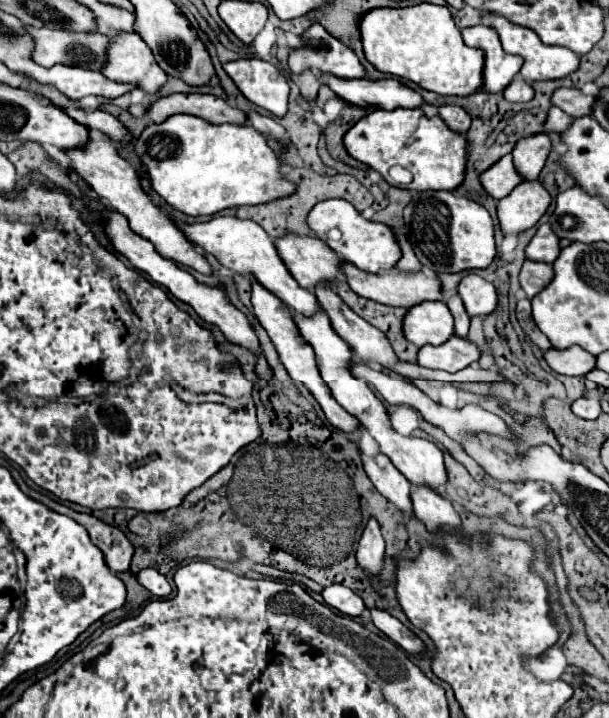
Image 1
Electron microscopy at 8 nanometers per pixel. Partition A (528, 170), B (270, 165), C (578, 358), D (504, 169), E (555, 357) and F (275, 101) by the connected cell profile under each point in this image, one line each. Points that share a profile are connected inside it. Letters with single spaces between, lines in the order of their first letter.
A
B
C E
D
F

